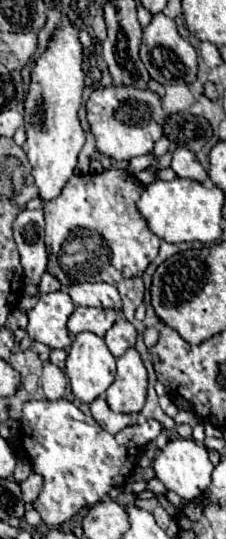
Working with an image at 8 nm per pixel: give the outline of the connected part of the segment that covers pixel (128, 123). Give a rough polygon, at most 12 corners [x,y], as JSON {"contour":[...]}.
{"contour":[[106,86],[86,118],[100,154],[130,160],[162,136],[162,98]]}

